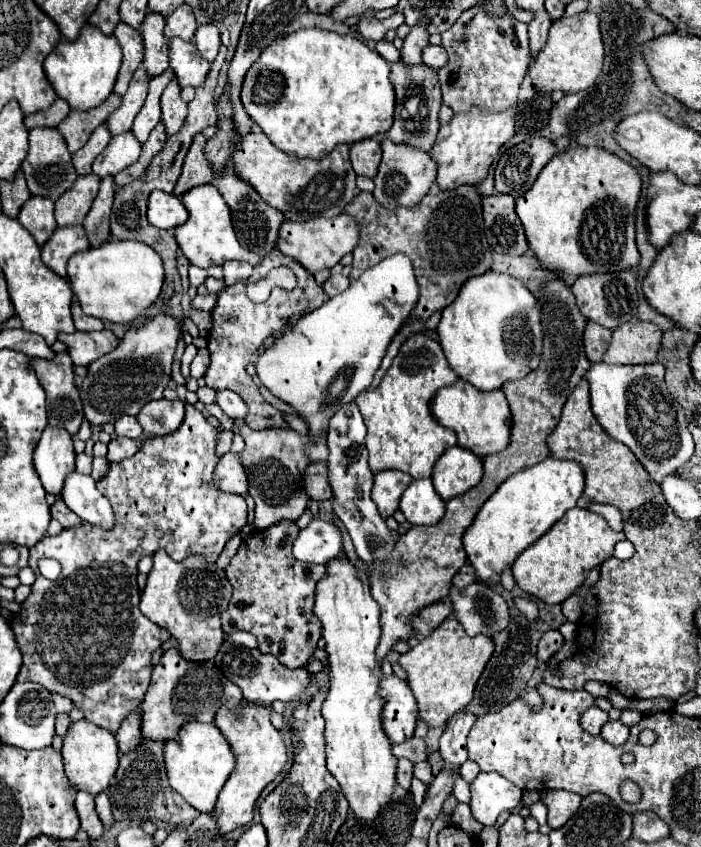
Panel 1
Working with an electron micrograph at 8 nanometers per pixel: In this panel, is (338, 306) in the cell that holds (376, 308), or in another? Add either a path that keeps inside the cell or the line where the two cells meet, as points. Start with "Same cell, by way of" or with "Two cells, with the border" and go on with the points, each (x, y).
Same cell, by way of (355, 304)

